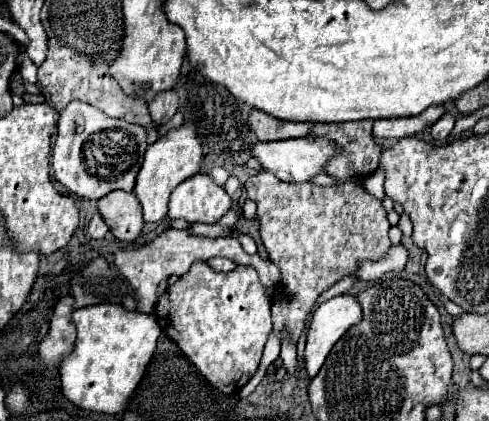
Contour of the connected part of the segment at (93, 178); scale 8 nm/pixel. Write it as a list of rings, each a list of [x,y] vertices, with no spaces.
[[[84,101],[68,103],[56,123],[56,143],[52,147],[52,175],[70,193],[98,201],[110,191],[132,191],[146,151],[146,129],[128,121],[106,117]]]

